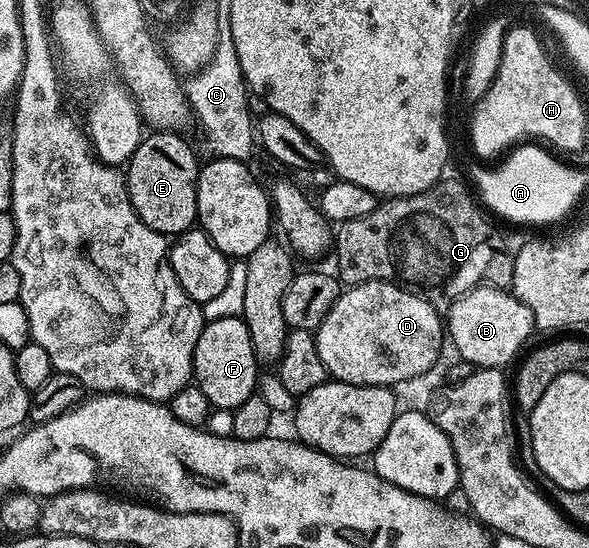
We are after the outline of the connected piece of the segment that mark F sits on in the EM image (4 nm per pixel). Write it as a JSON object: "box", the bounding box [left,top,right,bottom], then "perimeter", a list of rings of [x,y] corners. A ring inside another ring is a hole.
{"box":[193,315,260,409],"perimeter":[[[241,315],[216,318],[203,323],[200,342],[196,342],[193,383],[204,390],[204,398],[215,409],[239,408],[249,396],[255,395],[258,387],[260,365],[254,353],[250,331]]]}

